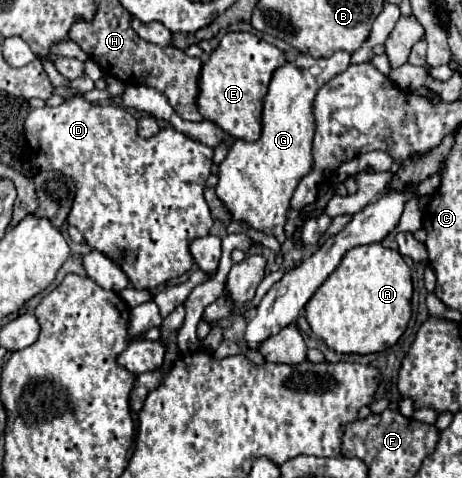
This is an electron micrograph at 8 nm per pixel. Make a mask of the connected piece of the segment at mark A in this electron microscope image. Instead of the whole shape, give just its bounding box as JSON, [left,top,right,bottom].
[306,243,412,353]

